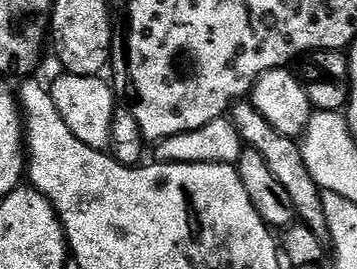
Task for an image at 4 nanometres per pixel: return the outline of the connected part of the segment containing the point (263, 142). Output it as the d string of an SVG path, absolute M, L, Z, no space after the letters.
M252 102L235 103L228 113L228 119L238 131L238 137L242 139L243 145L256 150L256 154L260 154L260 158L264 158L268 170L272 170L276 182L284 185L284 191L292 197L295 217L310 228L312 234L316 234L319 238L325 237L327 231L320 189L317 182L308 174L308 166L304 166L302 147L299 141L295 137L280 134L280 130L276 130L276 126L271 126L268 118L264 118L264 114L260 114L260 110L256 110L256 106Z

